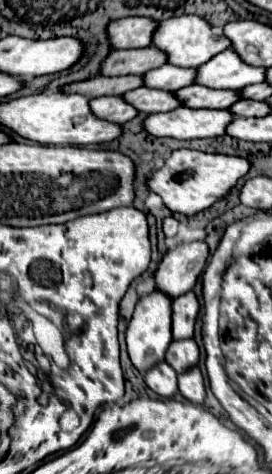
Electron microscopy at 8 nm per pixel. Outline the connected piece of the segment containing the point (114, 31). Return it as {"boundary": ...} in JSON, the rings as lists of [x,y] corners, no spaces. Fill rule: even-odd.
{"boundary":[[[124,17],[108,25],[108,35],[114,49],[148,47],[152,33],[156,33],[156,23],[150,17]]]}

